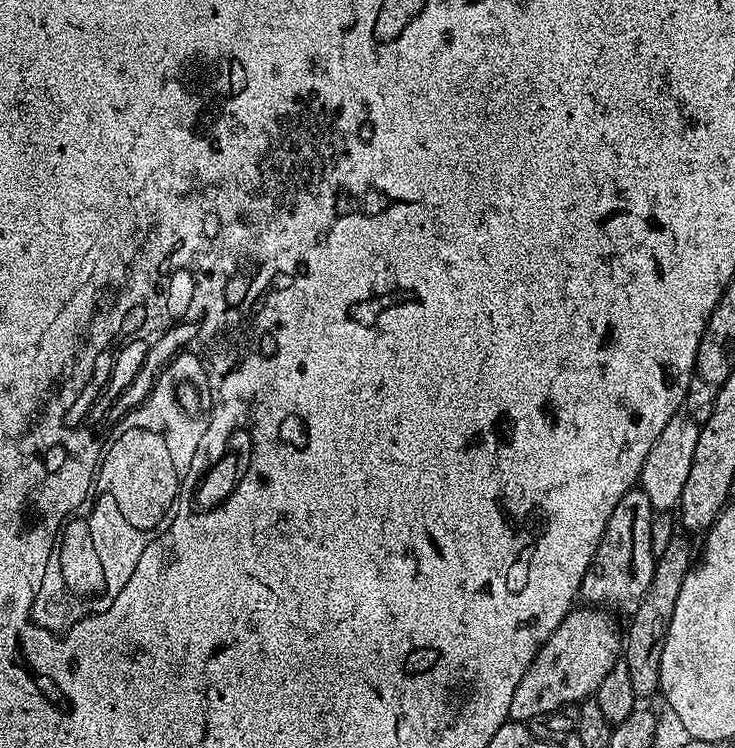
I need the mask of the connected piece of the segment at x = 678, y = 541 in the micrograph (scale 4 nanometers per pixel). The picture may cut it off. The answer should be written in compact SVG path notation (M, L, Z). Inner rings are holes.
M677 534L670 538L670 546L662 550L656 557L654 578L650 578L650 586L646 586L646 594L638 602L638 610L630 614L632 620L626 624L622 636L622 663L630 674L630 686L634 686L634 694L638 698L657 695L660 692L660 671L662 670L662 650L666 642L666 634L670 630L670 622L674 618L674 606L678 606L678 593L682 590L682 582L686 582L686 574L693 567L692 548L688 545L689 537Z

